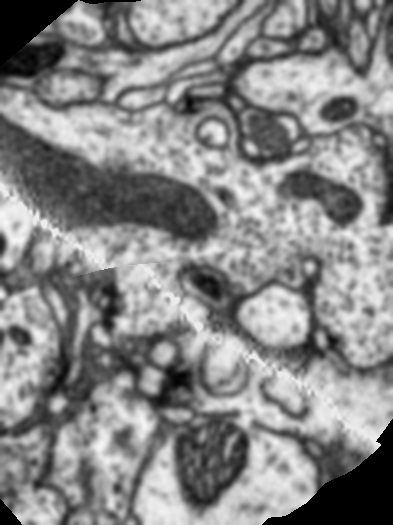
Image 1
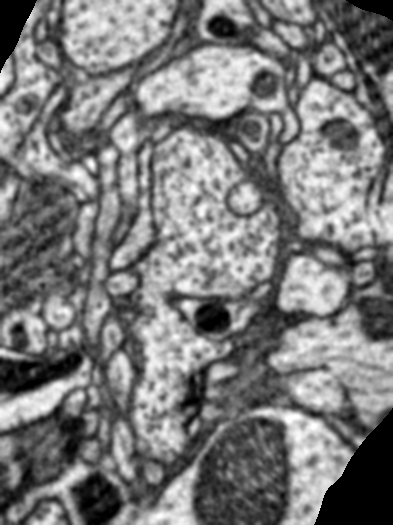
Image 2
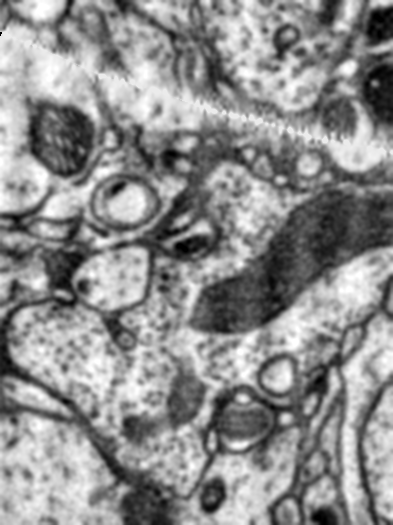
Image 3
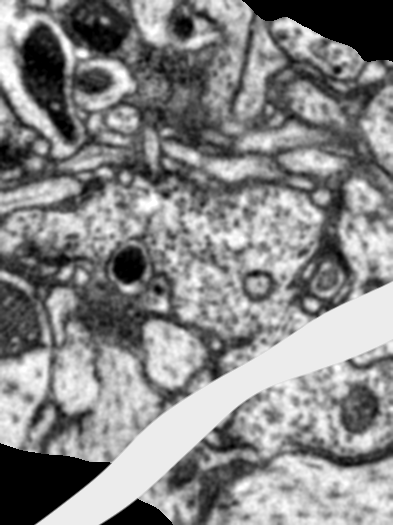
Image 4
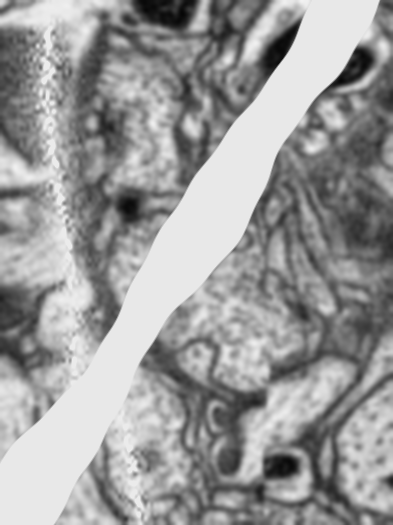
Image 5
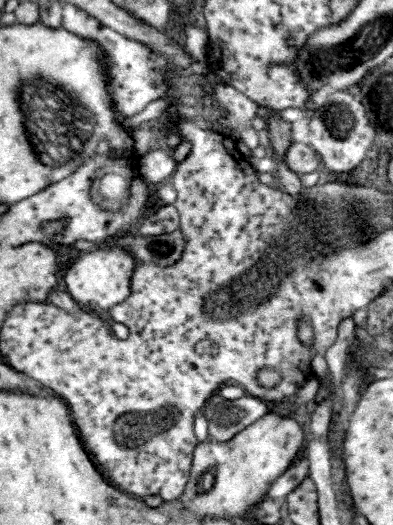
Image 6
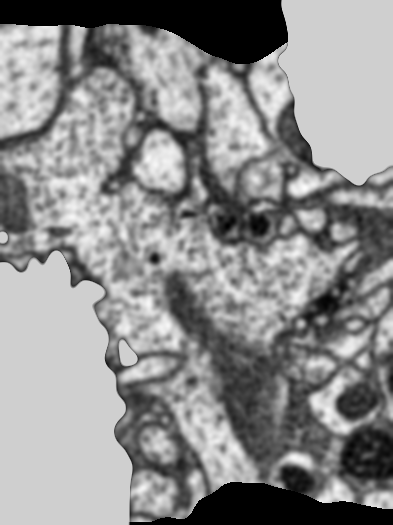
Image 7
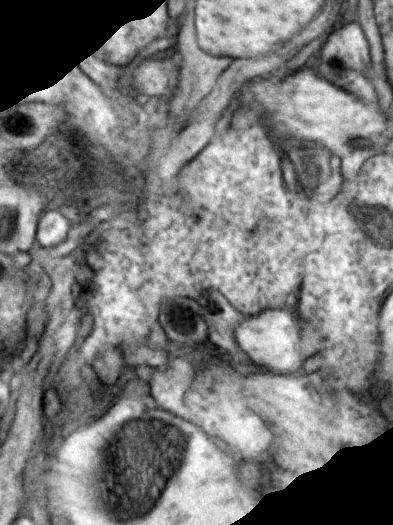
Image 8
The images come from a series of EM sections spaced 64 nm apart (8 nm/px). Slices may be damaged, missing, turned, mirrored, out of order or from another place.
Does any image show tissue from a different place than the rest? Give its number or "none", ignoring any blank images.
none

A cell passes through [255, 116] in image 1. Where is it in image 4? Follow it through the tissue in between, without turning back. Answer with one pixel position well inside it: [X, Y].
[327, 280]

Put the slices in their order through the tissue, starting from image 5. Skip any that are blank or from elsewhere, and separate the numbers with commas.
5, 2, 4, 8, 7, 6, 1, 3

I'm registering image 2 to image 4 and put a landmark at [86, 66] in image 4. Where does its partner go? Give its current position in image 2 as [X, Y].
[1, 338]

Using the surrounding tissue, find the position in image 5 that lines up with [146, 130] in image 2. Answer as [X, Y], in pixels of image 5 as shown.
[326, 349]

